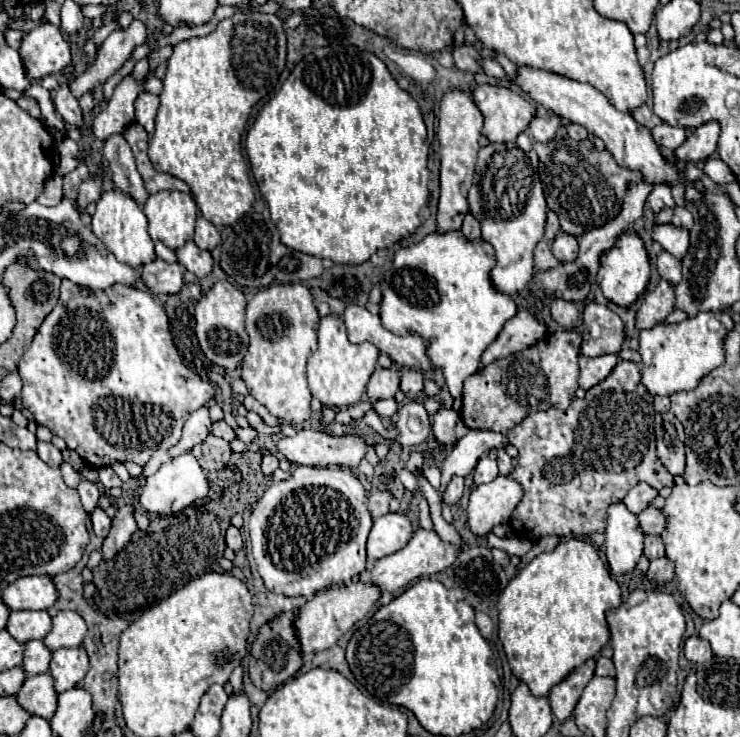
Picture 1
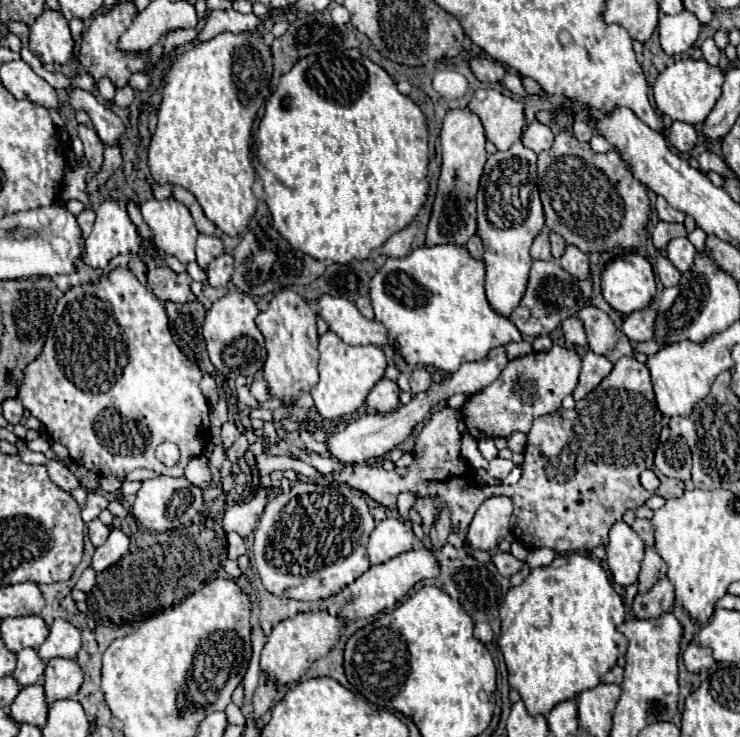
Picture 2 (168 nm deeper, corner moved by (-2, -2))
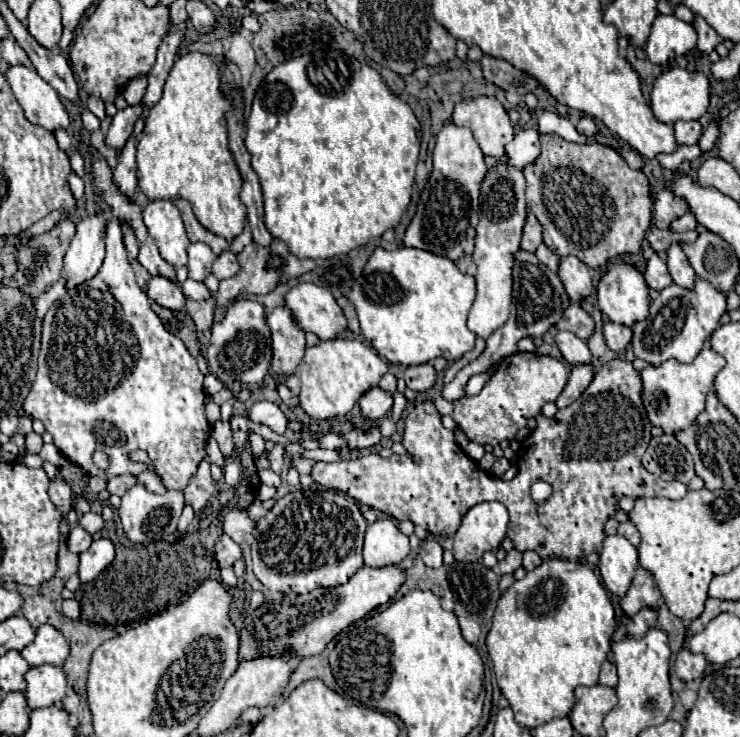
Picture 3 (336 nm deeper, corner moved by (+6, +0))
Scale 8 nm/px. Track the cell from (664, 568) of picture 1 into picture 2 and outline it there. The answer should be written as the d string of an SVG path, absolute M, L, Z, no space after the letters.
M664 576L660 578L648 592L636 594L634 598L634 614L640 618L648 616L660 616L668 612L674 604L674 586L672 582Z

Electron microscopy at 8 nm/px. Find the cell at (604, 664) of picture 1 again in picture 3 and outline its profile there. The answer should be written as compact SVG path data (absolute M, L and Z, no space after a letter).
M604 662L602 664L602 670L600 670L600 684L604 686L616 686L618 682L618 676L616 676L616 666L612 662Z

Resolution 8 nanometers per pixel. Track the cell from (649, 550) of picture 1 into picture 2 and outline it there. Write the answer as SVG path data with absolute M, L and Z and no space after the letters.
M654 546L646 548L646 556L642 560L642 570L638 576L640 582L640 592L644 592L644 588L652 588L652 584L666 574L666 562L660 558L660 554L656 552Z

